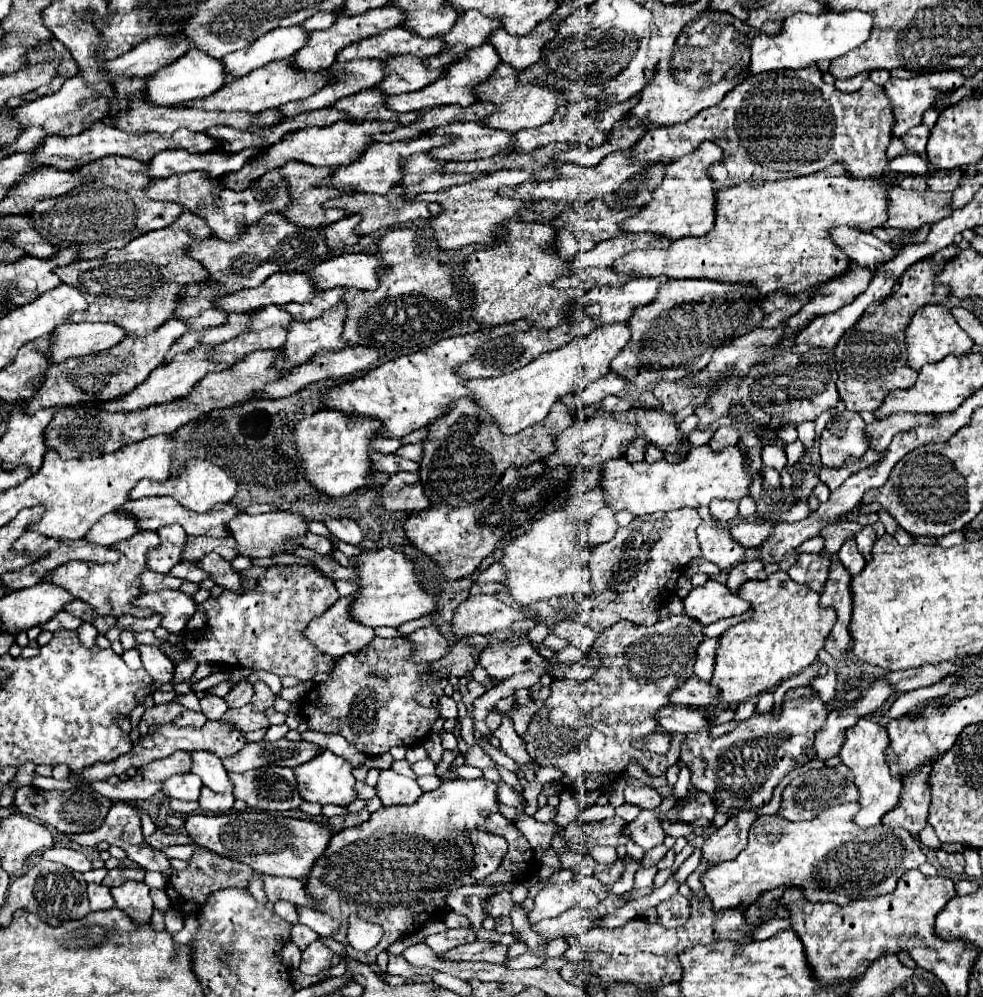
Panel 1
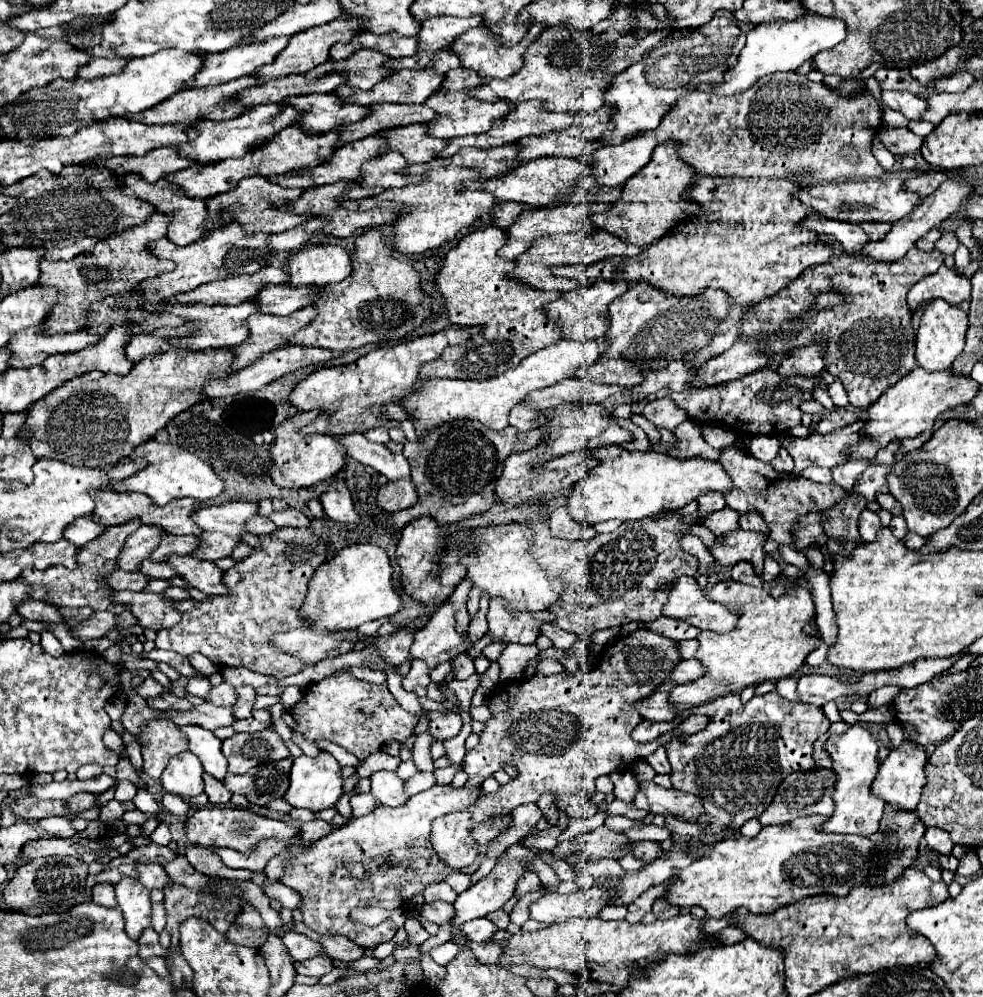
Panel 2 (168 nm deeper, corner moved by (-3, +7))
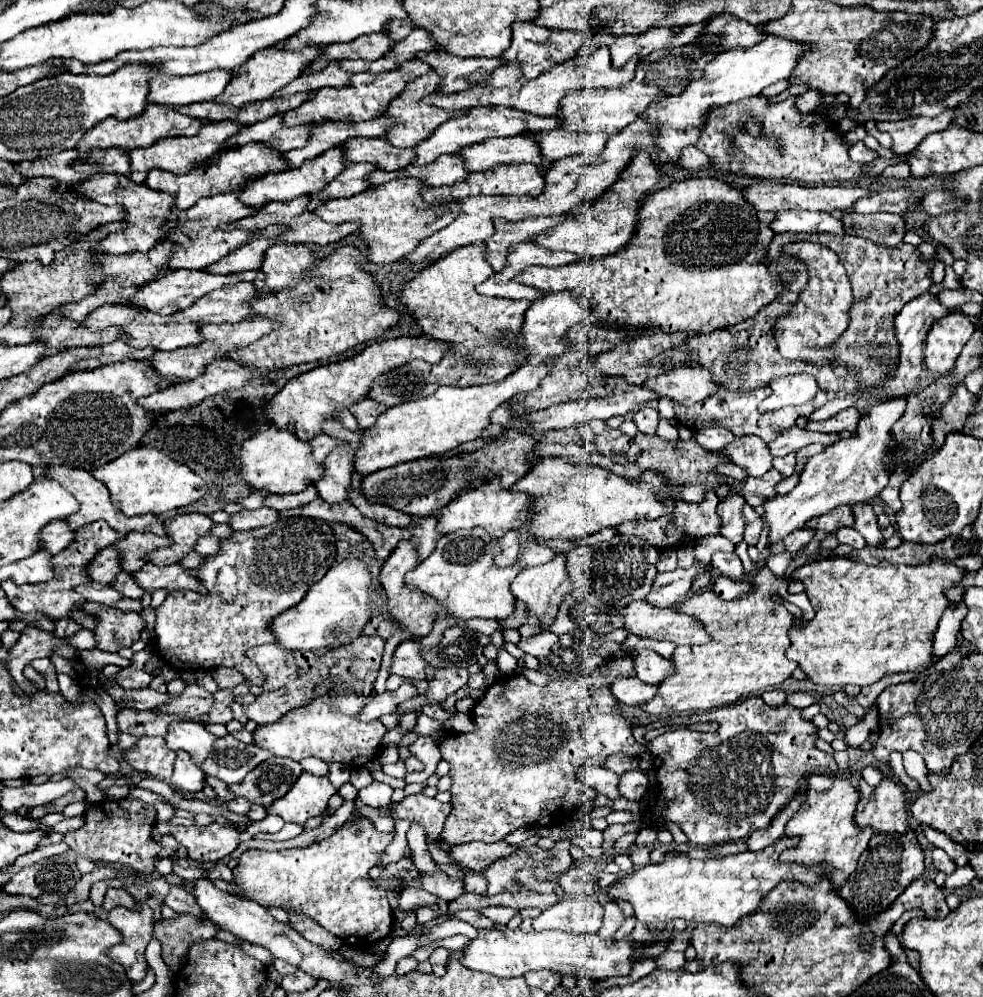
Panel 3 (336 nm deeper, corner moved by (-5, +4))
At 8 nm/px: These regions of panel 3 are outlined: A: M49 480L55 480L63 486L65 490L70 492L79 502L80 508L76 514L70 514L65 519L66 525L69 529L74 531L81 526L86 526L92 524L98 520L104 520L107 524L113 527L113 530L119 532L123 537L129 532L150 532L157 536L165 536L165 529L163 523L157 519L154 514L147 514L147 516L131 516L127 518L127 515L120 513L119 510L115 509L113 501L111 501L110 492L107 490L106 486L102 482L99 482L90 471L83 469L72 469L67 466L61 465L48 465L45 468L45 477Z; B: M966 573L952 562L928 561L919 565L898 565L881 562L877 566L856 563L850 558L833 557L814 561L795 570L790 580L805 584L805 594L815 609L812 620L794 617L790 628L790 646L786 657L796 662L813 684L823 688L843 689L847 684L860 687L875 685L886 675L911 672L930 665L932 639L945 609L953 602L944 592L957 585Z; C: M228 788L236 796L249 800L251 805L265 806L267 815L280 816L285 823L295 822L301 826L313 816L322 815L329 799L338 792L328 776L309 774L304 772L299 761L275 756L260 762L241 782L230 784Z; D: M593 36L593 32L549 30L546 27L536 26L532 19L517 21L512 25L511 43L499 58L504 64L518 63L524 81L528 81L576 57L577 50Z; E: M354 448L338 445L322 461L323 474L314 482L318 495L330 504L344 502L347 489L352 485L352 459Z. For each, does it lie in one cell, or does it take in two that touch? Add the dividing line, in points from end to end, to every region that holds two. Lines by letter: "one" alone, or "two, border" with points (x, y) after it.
A: one
B: one
C: two, border (304, 772), (282, 796), (265, 806)
D: one
E: one

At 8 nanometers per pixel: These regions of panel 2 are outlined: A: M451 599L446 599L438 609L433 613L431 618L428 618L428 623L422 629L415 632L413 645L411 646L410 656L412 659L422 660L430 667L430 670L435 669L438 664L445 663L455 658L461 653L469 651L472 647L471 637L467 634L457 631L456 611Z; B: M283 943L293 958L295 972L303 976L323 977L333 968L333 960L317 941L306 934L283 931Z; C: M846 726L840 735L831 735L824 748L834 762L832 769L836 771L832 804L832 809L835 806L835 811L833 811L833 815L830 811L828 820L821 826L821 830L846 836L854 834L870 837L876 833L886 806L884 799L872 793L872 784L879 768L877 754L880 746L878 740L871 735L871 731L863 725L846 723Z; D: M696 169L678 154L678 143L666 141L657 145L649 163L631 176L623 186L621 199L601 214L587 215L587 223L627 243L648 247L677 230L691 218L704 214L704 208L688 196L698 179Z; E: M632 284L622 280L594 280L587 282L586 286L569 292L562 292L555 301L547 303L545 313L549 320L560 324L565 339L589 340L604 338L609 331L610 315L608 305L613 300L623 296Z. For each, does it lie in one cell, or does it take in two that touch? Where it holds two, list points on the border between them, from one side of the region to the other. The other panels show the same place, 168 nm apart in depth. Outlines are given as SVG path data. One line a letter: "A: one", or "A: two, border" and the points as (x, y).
A: one
B: two, border (323, 952), (320, 951), (316, 955), (294, 962)
C: one
D: one
E: one

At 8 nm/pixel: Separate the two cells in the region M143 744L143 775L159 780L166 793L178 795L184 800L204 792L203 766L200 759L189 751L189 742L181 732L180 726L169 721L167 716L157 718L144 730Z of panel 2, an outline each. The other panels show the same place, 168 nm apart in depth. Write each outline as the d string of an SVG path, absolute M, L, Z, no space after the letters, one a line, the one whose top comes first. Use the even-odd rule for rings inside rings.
M167 716L157 718L144 730L141 773L159 779L172 757L189 750L189 742L180 726Z
M188 750L172 757L158 780L166 793L188 800L204 792L203 774L200 759Z

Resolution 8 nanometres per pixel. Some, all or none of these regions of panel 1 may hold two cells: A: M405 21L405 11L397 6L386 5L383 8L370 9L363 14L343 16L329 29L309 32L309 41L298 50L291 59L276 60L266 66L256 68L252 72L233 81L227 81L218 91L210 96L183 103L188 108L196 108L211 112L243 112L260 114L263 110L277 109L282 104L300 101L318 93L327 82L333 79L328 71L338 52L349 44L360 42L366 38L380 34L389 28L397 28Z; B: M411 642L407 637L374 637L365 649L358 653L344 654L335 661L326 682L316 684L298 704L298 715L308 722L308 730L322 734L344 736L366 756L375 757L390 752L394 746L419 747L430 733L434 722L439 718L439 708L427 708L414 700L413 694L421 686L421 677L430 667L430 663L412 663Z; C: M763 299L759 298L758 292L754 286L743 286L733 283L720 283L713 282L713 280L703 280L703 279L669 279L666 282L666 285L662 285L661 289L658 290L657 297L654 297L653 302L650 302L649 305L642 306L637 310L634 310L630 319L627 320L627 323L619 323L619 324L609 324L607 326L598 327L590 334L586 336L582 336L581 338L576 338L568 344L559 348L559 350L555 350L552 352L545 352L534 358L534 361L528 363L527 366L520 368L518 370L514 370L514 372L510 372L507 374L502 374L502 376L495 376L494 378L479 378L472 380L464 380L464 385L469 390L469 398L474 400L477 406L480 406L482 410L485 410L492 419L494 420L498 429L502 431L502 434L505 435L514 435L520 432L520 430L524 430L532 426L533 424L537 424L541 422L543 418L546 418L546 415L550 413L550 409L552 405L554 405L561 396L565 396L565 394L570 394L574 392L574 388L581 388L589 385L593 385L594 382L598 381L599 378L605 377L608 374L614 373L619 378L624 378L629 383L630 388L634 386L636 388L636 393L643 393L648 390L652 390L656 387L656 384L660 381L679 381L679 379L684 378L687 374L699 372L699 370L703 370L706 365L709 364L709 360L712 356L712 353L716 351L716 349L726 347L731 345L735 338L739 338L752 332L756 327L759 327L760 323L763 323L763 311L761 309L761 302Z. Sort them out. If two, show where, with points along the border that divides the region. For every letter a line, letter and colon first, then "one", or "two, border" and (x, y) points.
A: two, border (291, 59), (290, 61), (301, 71), (327, 70)
B: one
C: two, border (627, 323), (629, 339), (610, 361), (611, 372)

